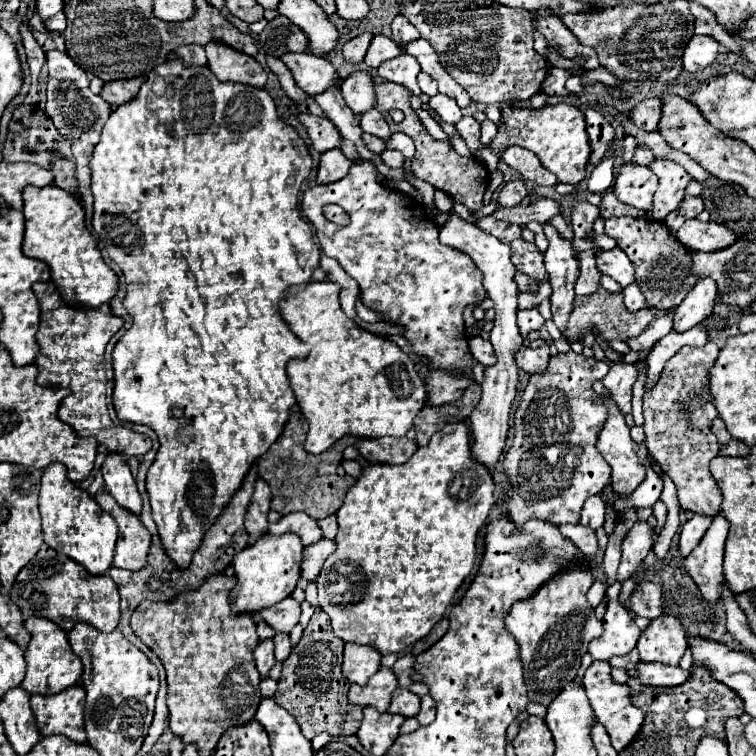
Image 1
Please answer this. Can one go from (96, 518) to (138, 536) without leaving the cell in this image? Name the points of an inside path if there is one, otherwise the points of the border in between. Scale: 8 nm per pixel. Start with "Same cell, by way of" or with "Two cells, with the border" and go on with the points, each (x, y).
Two cells, with the border (94, 497), (97, 504), (105, 512), (113, 516), (118, 526), (118, 540), (112, 565)

